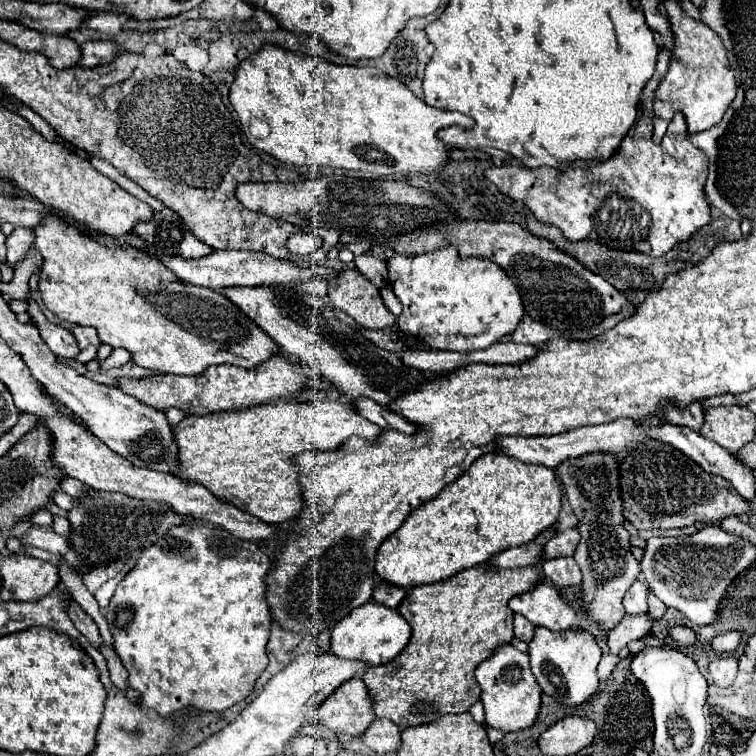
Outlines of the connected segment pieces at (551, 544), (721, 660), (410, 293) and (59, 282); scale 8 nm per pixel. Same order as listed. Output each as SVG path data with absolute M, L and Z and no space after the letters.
M578 528L562 530L554 538L550 538L544 546L544 560L548 558L558 558L558 556L572 556L576 546L580 542L580 532Z
M718 656L714 662L710 662L708 670L710 670L710 674L712 674L712 680L714 680L718 686L726 688L726 686L730 686L730 684L734 682L734 678L736 678L738 658L734 658L734 656Z
M452 246L420 256L392 256L388 260L388 284L404 304L402 314L396 318L396 326L404 334L422 340L430 350L472 352L488 348L502 336L512 334L524 316L520 294L500 266L486 258L460 258L458 250Z
M56 216L44 218L44 226L36 226L34 232L36 240L32 248L40 250L44 256L40 292L48 310L66 322L94 326L102 344L126 348L132 354L132 362L144 368L152 368L160 374L198 376L212 364L234 364L250 370L266 362L266 358L280 354L280 346L226 296L176 278L172 272L168 272L168 268L164 268L164 264L138 250L100 246L96 240L80 234L76 228L60 222Z

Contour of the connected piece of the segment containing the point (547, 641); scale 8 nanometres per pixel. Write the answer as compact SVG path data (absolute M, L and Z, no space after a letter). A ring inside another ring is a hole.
M538 626L528 656L540 690L564 706L580 706L598 690L596 666L602 650L588 632L550 632L548 628Z

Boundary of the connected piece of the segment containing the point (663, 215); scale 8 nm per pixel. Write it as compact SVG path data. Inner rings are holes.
M660 50L656 72L642 92L638 120L618 152L602 162L602 176L582 168L568 167L561 171L545 166L528 169L504 164L500 168L488 168L486 178L494 182L504 196L526 204L540 222L558 226L568 240L594 240L616 250L664 256L678 242L686 242L712 220L704 194L708 156L692 146L684 114L672 118L662 144L652 142L654 92L668 64L670 54Z

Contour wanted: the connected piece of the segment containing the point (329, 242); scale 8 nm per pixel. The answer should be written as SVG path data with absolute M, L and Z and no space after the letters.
M316 228L314 232L316 232L316 234L318 234L322 240L324 240L324 246L322 246L322 248L324 248L326 252L328 252L332 246L336 246L336 244L338 244L338 240L340 240L340 234L338 234L336 230L328 230L328 228Z

